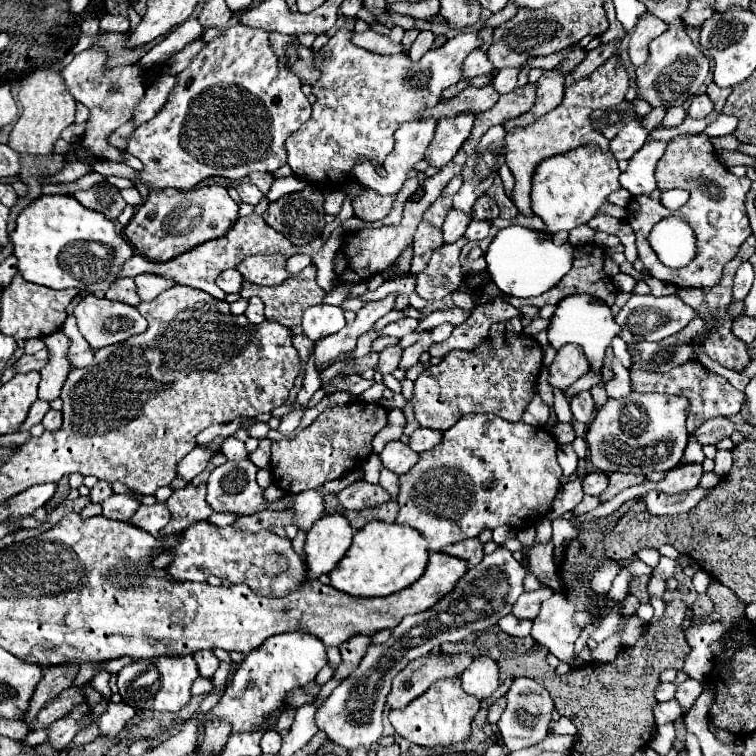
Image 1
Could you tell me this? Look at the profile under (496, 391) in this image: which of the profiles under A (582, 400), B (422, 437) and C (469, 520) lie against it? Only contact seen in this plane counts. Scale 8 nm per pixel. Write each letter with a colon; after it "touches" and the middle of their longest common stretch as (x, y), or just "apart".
A: apart
B: touches (431, 428)
C: touches (482, 412)

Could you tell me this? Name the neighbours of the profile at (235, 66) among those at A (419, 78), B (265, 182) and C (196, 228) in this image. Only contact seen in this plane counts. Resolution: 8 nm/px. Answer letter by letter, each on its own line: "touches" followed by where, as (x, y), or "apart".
A: touches (293, 133)
B: touches (258, 171)
C: touches (173, 187)

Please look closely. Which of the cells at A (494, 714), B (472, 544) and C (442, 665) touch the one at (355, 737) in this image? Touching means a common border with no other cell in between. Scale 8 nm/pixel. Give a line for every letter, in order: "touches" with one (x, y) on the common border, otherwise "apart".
A: apart
B: touches (478, 562)
C: touches (400, 671)

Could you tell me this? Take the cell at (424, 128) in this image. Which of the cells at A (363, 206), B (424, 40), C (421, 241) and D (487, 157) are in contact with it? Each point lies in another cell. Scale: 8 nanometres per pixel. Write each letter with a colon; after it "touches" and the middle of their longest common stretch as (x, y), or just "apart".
A: touches (378, 192)
B: apart
C: apart
D: apart

